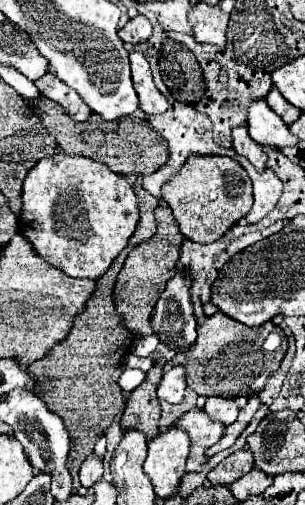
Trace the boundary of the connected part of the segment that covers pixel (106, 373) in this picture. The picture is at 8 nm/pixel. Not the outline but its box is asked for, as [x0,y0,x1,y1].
[28,185,158,489]

